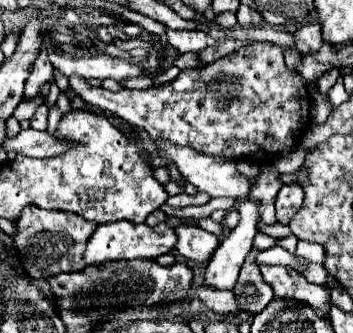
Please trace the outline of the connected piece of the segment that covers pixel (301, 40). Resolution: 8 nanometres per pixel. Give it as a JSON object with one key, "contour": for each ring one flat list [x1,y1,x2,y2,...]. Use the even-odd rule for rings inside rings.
{"contour":[[310,23,306,27,296,29,294,37,296,37,296,49,302,55,316,53,322,47,322,43,324,43,322,41,322,33,320,33,320,25,316,25,316,23]]}

